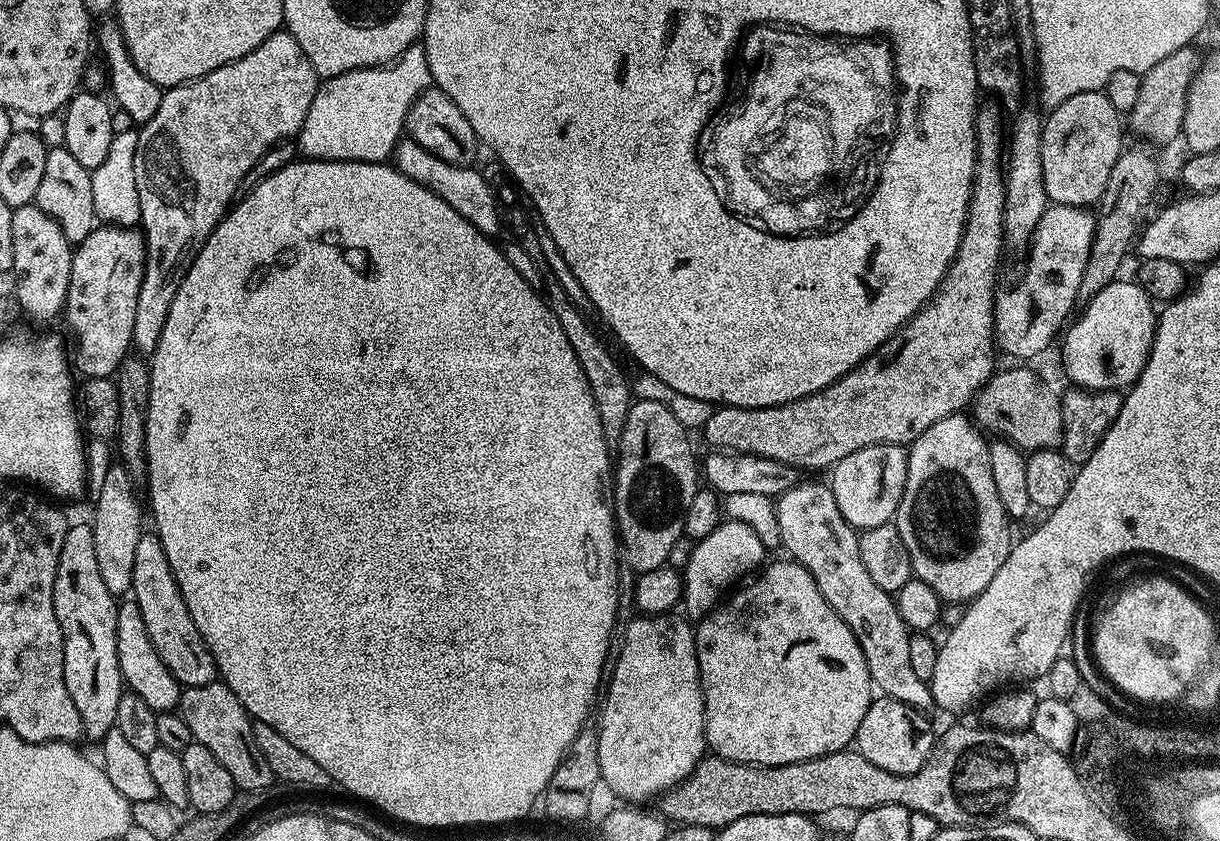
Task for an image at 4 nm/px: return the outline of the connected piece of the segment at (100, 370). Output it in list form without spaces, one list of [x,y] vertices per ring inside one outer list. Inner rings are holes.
[[[97,226],[81,244],[75,245],[72,254],[72,277],[63,315],[68,316],[68,328],[76,335],[75,367],[80,367],[85,377],[111,377],[119,369],[124,357],[129,355],[133,347],[134,314],[138,310],[138,290],[145,262],[144,234],[135,227]]]

